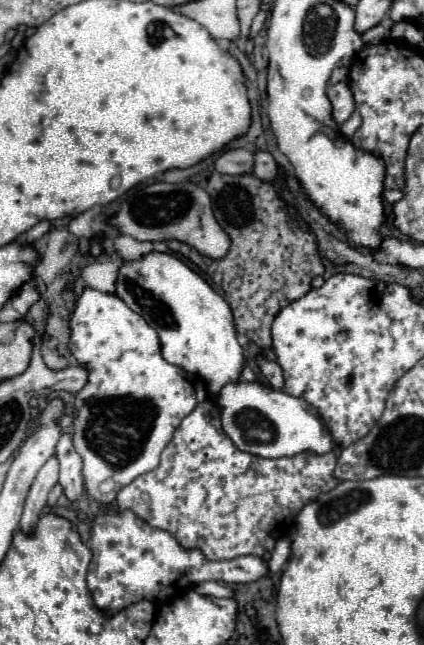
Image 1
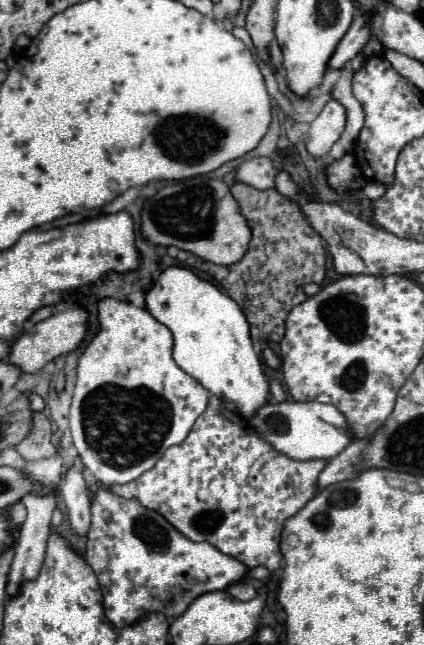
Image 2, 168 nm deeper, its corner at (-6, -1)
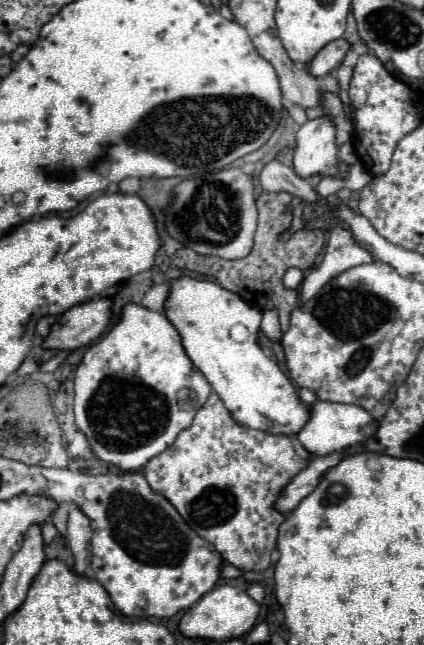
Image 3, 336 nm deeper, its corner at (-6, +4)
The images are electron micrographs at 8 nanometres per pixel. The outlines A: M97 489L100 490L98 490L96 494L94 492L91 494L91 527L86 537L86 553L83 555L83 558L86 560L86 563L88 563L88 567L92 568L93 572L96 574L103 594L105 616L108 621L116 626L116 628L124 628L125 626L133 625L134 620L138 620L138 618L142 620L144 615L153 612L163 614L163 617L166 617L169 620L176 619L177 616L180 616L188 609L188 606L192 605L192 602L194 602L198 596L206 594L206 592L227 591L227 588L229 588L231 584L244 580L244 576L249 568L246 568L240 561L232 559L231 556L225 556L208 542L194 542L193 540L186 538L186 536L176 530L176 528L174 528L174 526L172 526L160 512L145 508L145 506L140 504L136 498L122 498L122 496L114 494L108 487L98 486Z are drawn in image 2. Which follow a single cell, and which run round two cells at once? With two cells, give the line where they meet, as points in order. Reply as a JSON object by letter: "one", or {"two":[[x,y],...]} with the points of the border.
{"A":"one"}

